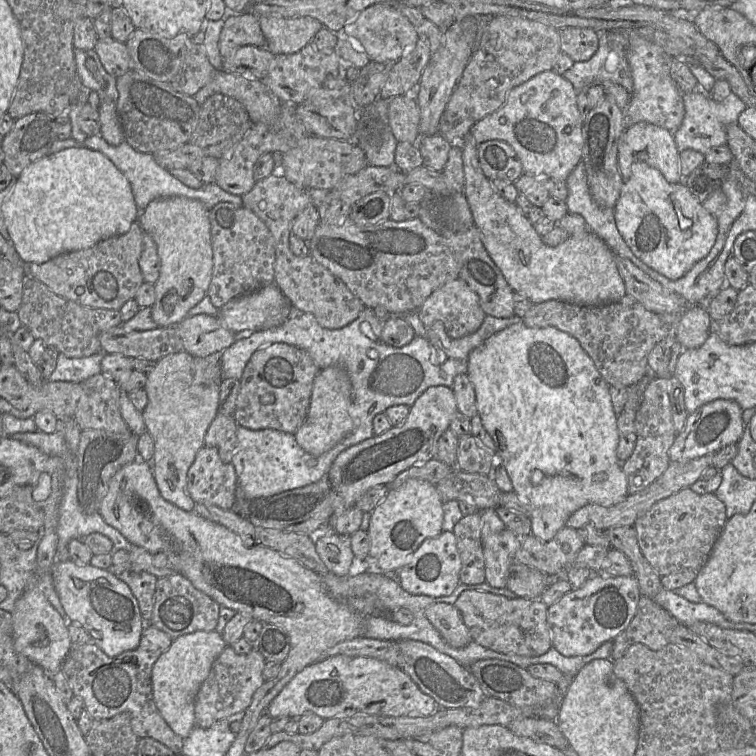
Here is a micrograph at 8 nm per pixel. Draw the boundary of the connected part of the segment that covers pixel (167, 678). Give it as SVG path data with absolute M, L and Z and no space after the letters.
M215 630L192 632L174 639L169 649L162 653L153 665L151 681L156 707L170 728L183 739L187 738L195 727L194 709L196 695L207 678L214 661L226 646L227 644L222 638L222 633Z

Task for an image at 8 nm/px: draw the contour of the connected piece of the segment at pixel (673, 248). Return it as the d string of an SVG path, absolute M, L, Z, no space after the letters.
M635 162L614 207L616 226L631 251L670 280L684 276L712 249L718 235L717 216L708 212L684 181L671 184L646 162Z

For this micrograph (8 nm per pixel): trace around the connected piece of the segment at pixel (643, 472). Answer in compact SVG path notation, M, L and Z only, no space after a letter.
M654 378L648 384L635 416L636 443L631 456L621 462L629 495L636 494L659 478L670 464L669 450L677 436L672 420L669 378Z

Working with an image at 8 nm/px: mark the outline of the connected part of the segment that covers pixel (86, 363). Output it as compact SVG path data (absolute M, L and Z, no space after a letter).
M102 351L89 357L69 358L59 353L56 368L48 381L81 383L94 375L101 374L101 360L105 354Z

